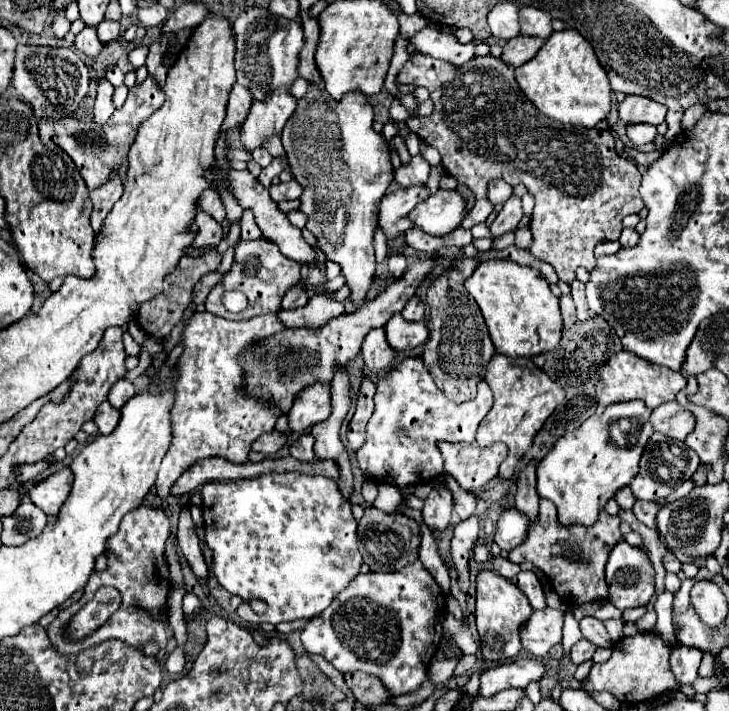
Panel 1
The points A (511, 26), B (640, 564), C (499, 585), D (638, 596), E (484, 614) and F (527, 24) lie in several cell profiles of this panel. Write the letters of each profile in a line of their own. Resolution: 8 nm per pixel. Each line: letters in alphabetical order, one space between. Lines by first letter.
A
B D
C E
F

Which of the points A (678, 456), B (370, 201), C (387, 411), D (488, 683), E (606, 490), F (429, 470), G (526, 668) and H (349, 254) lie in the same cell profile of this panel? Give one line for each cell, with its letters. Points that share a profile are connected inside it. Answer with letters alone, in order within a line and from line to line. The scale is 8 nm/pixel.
A
B H
C F
D G
E

